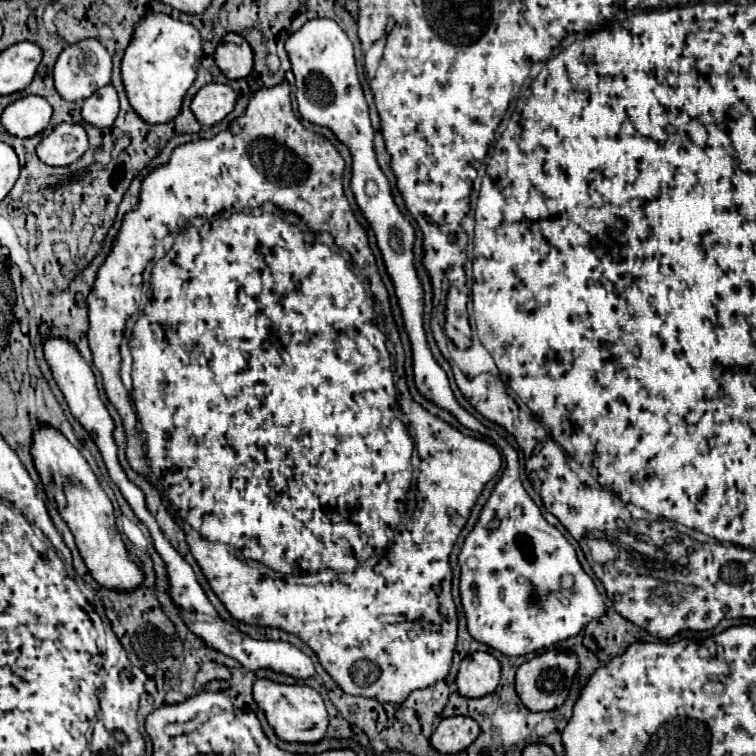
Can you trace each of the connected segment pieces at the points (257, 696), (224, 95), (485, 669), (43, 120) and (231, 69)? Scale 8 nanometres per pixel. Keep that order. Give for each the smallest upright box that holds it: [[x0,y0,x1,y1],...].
[[254,680,328,742],[192,84,238,126],[456,652,502,698],[2,96,52,138],[216,34,254,80]]

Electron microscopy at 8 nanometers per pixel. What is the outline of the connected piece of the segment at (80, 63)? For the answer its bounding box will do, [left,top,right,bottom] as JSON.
[54,38,112,102]

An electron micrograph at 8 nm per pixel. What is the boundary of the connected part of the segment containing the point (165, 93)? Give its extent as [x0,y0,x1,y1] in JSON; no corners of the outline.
[122,14,202,124]

